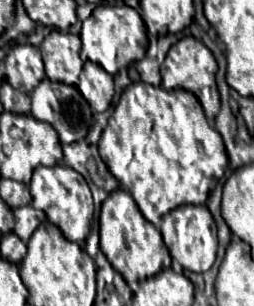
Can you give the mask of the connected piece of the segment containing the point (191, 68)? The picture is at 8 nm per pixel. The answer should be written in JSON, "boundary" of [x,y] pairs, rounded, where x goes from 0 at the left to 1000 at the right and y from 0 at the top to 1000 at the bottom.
{"boundary":[[[728,118],[713,124],[697,144],[673,150],[673,163],[657,170],[657,190],[634,216],[634,248],[642,248],[642,288],[657,294],[689,294],[689,288],[728,288],[744,301],[760,301],[799,359],[807,379],[823,392],[839,392],[862,366],[862,294],[854,294],[854,268],[846,268],[846,242],[854,242],[854,203],[846,183],[831,176],[831,163],[776,124],[760,118]]]}

